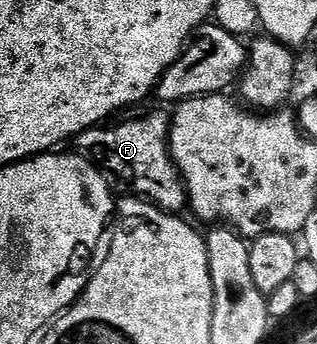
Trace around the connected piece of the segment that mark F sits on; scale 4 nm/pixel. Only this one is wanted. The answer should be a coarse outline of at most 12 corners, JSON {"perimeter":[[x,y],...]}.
{"perimeter":[[169,111],[89,128],[77,151],[163,212],[187,207]]}

